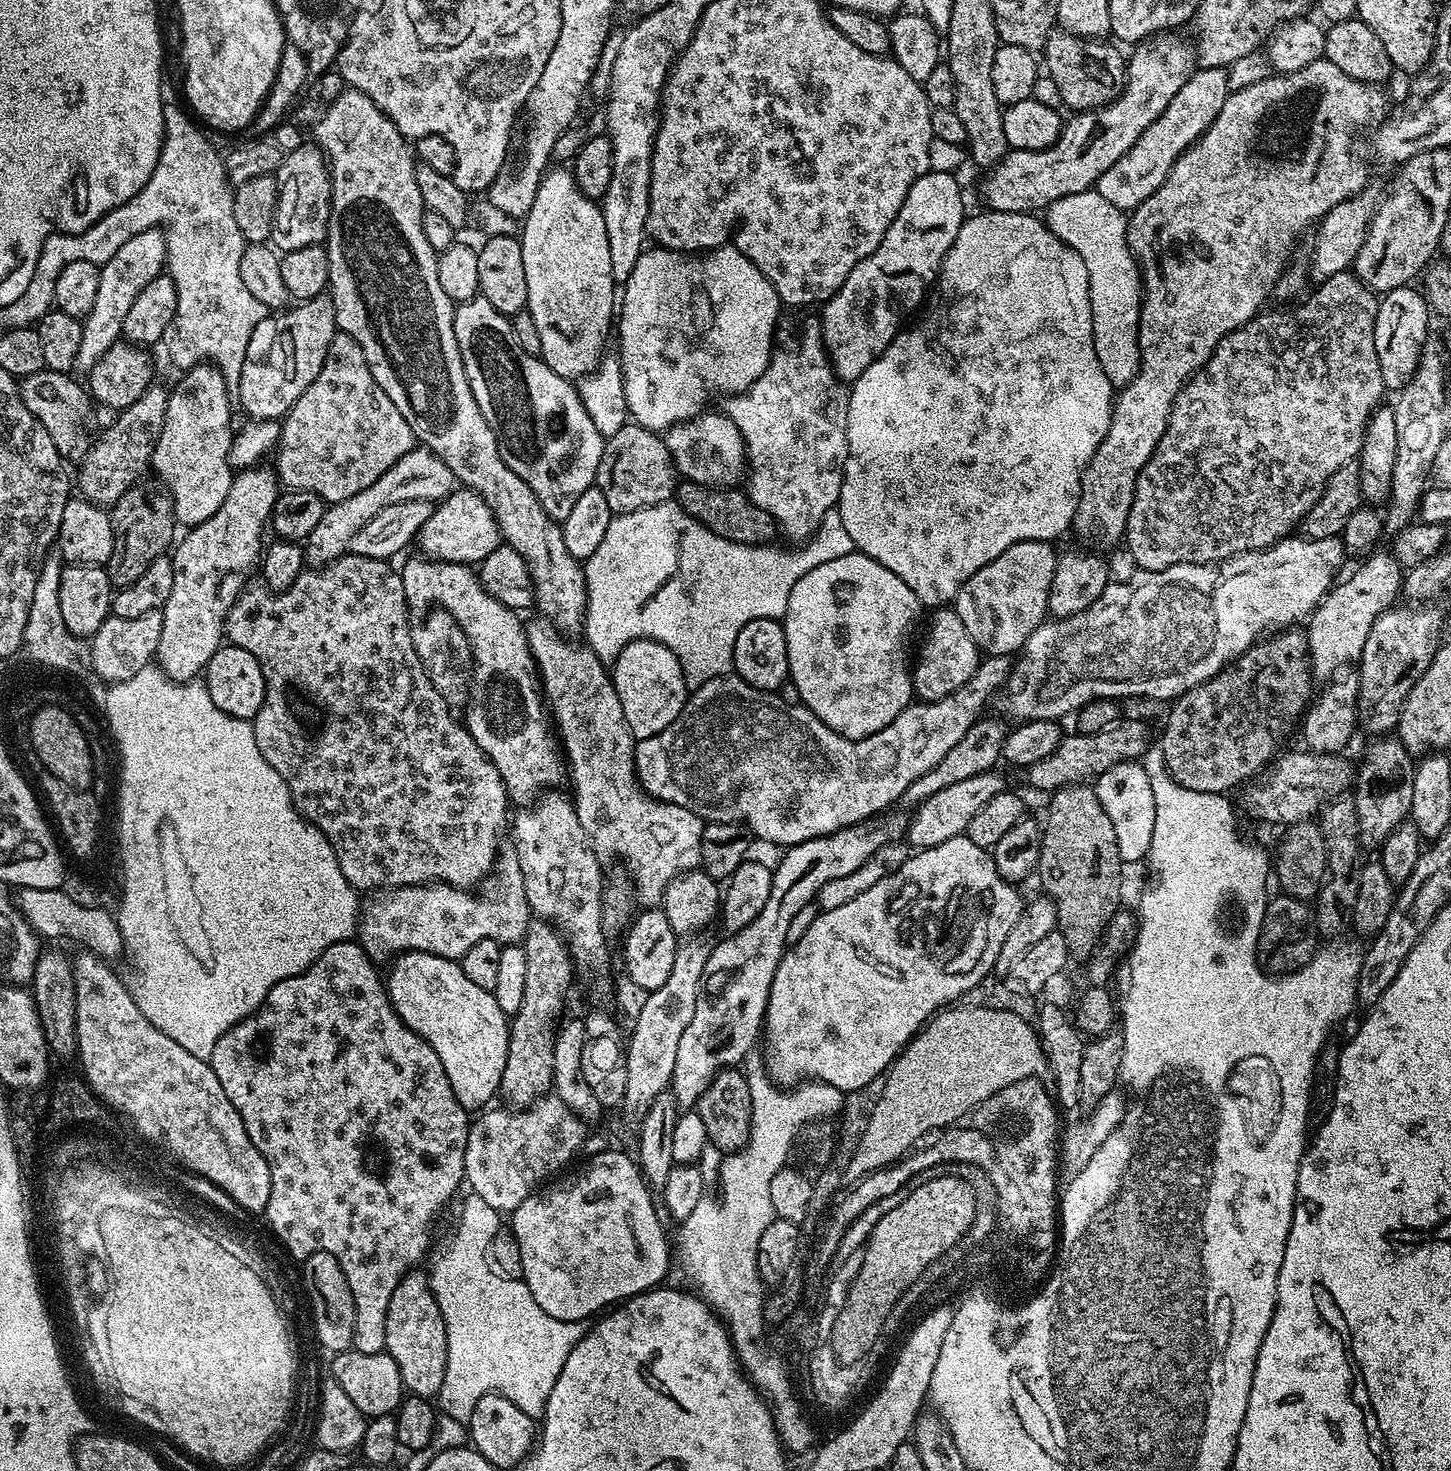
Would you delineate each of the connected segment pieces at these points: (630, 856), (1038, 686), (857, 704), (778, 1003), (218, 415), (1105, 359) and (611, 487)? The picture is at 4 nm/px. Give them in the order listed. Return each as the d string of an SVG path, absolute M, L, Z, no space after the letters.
M529 619L526 624L528 645L550 719L562 745L570 784L572 780L571 795L574 797L578 822L582 822L582 830L586 830L591 838L592 849L601 865L608 866L611 860L620 856L621 862L628 867L627 875L634 889L635 903L640 906L659 905L664 899L666 886L670 886L674 878L700 868L700 843L706 822L697 812L656 800L644 791L636 777L637 741L626 722L626 714L622 714L622 702L618 702L609 669L596 657L594 650L588 648L587 643L575 644L551 620L535 619Z
M1292 534L1283 540L1277 540L1269 548L1257 548L1251 552L1239 552L1236 556L1231 556L1229 560L1222 560L1215 564L1179 564L1170 566L1161 572L1146 572L1143 570L1133 571L1133 576L1125 584L1109 583L1104 589L1104 593L1092 603L1087 612L1080 613L1079 616L1069 616L1067 618L1048 618L1043 624L1039 624L1030 634L1018 659L1013 663L1012 672L1008 676L1002 691L999 693L1000 708L1005 712L1005 717L1013 716L1013 721L1023 722L1026 720L1054 720L1059 721L1060 716L1075 713L1082 705L1097 698L1121 698L1120 696L1149 696L1152 700L1166 700L1172 702L1184 692L1190 691L1192 687L1200 683L1206 683L1212 676L1217 675L1233 660L1243 655L1245 651L1265 634L1273 630L1287 629L1289 626L1296 626L1305 618L1311 617L1316 605L1323 600L1328 589L1333 587L1337 579L1336 571L1343 566L1346 560L1344 544L1340 536L1330 538L1318 538L1310 540Z
M851 552L846 558L822 562L804 574L790 590L790 602L782 618L790 683L798 686L800 703L812 711L830 730L848 740L861 740L880 732L913 703L912 669L908 651L920 620L920 599L886 566L874 562L865 552Z
M965 834L942 842L942 846L925 848L909 855L908 861L898 871L882 878L882 882L877 882L875 886L870 886L870 890L862 890L858 898L850 898L850 902L845 902L834 910L817 911L817 916L805 926L804 933L797 940L795 937L794 943L785 951L782 962L778 962L774 982L770 986L770 998L764 1011L762 1029L763 1043L768 1043L766 1067L769 1076L777 1082L796 1082L801 1078L811 1078L821 1084L834 1086L839 1093L858 1090L879 1078L886 1066L890 1066L899 1056L900 1049L920 1031L925 1021L945 1006L959 1001L974 986L978 986L978 982L989 979L996 966L998 950L1002 950L1006 934L1010 934L1014 922L1018 922L1026 903L1025 897L1020 897L1016 888L1019 887L1013 881L1002 878L998 866L992 861L991 851L982 846L974 846L974 842L970 842Z
M207 362L202 364L195 364L194 367L187 369L183 373L184 376L176 384L176 389L173 390L169 396L166 396L166 418L164 425L160 431L160 437L156 441L154 451L152 452L152 462L150 465L151 471L158 477L159 483L166 489L172 502L172 516L184 523L184 526L191 526L194 524L201 524L206 522L206 518L210 518L218 510L218 506L222 506L222 502L226 502L226 494L230 494L230 486L232 485L232 477L234 469L228 464L228 455L230 454L230 446L232 445L232 438L234 435L234 427L232 428L232 404L228 401L230 389L228 383L222 378L222 374L216 369L215 364Z
M1089 190L1058 198L1058 202L1046 209L1046 223L1062 243L1069 244L1080 253L1082 262L1086 262L1094 350L1098 354L1098 362L1102 362L1106 378L1112 383L1113 389L1119 390L1129 384L1140 371L1138 326L1142 281L1140 267L1128 245L1128 221L1125 213L1110 206L1102 194Z
M629 422L618 434L605 439L594 484L602 490L612 513L621 516L634 510L646 510L646 506L669 503L676 495L678 473L663 439L651 428Z

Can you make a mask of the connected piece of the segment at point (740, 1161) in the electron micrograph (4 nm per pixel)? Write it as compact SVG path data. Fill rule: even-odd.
M741 1148L729 1151L725 1156L728 1157L720 1164L720 1200L700 1200L690 1218L679 1225L680 1264L685 1274L700 1287L699 1293L715 1309L719 1319L731 1325L732 1347L743 1371L760 1392L768 1388L764 1396L772 1410L772 1421L781 1445L789 1453L807 1453L813 1447L811 1433L797 1415L792 1396L788 1396L784 1375L777 1363L765 1359L759 1352L759 1301L766 1298L766 1292L756 1270L756 1250L762 1230L766 1230L776 1216L774 1202L770 1202L770 1182L774 1174L789 1163L790 1153L785 1148Z

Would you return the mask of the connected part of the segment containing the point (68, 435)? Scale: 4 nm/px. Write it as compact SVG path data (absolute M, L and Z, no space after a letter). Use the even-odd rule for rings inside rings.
M43 371L30 374L19 381L20 397L25 406L34 414L42 426L46 426L46 434L50 434L50 442L60 451L60 455L68 462L79 462L86 455L88 440L88 415L94 409L93 401L86 391L85 385L80 384L66 372Z

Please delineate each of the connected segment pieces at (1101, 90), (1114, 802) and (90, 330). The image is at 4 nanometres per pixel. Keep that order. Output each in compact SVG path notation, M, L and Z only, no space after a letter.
M1053 30L1042 49L1042 64L1048 67L1047 79L1058 86L1062 94L1062 105L1073 113L1091 112L1103 104L1115 100L1124 90L1126 79L1126 56L1115 48L1115 43L1107 44L1104 38L1079 36L1063 30Z
M1127 760L1118 766L1110 766L1110 770L1106 770L1101 776L1096 777L1094 789L1098 802L1102 804L1103 810L1114 824L1114 830L1120 841L1120 854L1123 863L1130 866L1135 860L1143 861L1148 855L1150 842L1154 838L1154 790L1150 790L1150 778L1146 778L1143 763Z
M155 227L147 228L144 232L137 231L118 250L118 254L114 254L112 258L104 261L100 269L98 294L94 298L94 310L90 310L90 314L85 316L82 321L84 329L82 330L82 346L78 346L78 358L75 367L77 373L87 374L96 365L98 358L102 358L102 354L106 354L106 350L121 339L126 322L126 313L130 311L130 306L134 306L134 298L138 298L138 294L142 294L143 288L150 286L150 282L154 282L154 278L165 271L167 258L168 237L159 227Z

